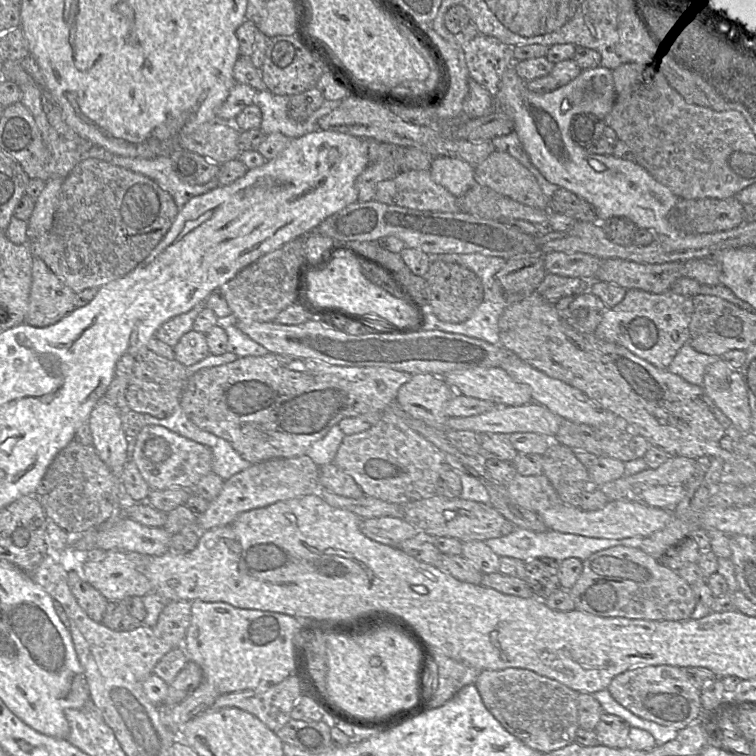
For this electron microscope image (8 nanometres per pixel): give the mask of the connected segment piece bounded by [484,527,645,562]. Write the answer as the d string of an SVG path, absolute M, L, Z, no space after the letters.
M516 527L516 529L508 535L488 539L484 541L486 545L499 557L512 557L524 562L534 559L547 557L561 562L567 558L577 558L581 561L586 560L592 554L605 550L614 546L639 547L645 537L632 537L625 539L602 539L586 537L578 534L562 533L554 530L546 530L544 532L534 532L528 529Z

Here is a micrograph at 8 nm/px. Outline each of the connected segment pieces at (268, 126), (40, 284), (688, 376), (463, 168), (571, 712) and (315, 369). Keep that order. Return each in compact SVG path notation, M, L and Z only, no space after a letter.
M268 89L257 91L254 103L262 112L260 130L268 135L279 132L289 138L298 138L318 128L318 120L336 109L342 100L324 100L322 105L307 120L296 122L288 116L290 95L277 95Z
M33 257L32 285L24 323L43 328L59 322L76 308L75 295L40 258Z
M687 343L680 349L667 369L688 383L702 387L707 367L718 359L722 358L700 353Z
M439 156L429 168L434 182L444 187L455 197L463 195L475 182L475 171L469 163L452 157Z
M523 668L483 670L475 681L490 713L512 735L530 748L548 753L575 741L579 692L561 682Z
M268 353L239 357L237 360L203 368L188 378L180 406L198 428L228 441L251 464L275 458L305 455L309 447L322 439L342 419L366 413L382 413L396 402L399 388L412 375L386 367L346 367L295 355Z

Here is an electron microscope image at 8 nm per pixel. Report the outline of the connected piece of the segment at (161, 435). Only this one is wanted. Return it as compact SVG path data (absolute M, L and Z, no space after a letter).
M145 425L141 429L130 460L135 462L151 490L192 490L203 476L212 472L212 452L207 446L159 425Z

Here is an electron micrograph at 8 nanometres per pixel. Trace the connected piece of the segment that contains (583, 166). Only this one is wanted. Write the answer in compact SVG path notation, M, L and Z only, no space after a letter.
M513 62L513 65L510 66L505 72L504 74L502 75L501 77L501 80L498 84L498 87L497 89L495 90L494 92L494 110L499 110L499 111L502 111L504 112L505 114L507 114L514 122L514 131L517 133L518 135L518 138L520 140L520 142L522 143L523 145L523 148L524 150L526 151L530 161L532 162L532 164L539 170L539 172L542 174L542 176L548 181L550 182L551 184L555 184L557 186L559 186L560 188L563 188L563 189L566 189L572 193L574 193L575 195L577 195L578 197L582 198L583 200L585 200L586 202L588 202L589 204L591 204L596 212L596 215L597 215L597 219L598 219L598 222L602 222L606 219L609 219L609 218L612 218L612 217L621 217L621 218L626 218L626 219L629 219L630 221L632 221L637 227L638 229L648 229L648 230L651 230L653 231L657 236L659 235L665 235L665 236L679 236L679 235L682 235L682 234L687 234L687 233L682 233L682 232L679 232L674 226L671 225L671 223L669 222L668 220L668 215L670 213L670 211L672 210L672 208L676 205L677 201L678 201L678 197L669 189L667 188L666 186L664 186L663 184L661 184L659 181L657 181L646 169L644 169L642 166L640 166L639 164L637 164L636 162L634 161L628 161L628 160L624 160L624 159L621 159L621 158L617 158L615 157L614 155L597 155L597 154L592 154L590 152L588 152L588 150L586 148L583 148L581 146L579 146L578 144L576 144L573 139L571 138L570 134L569 134L569 127L570 127L570 124L571 124L571 121L573 119L573 117L579 115L579 114L594 114L602 119L604 119L606 117L606 115L608 115L608 113L611 111L614 103L615 103L615 99L616 99L616 93L615 93L615 88L614 88L614 82L613 82L613 73L612 73L612 70L609 70L607 68L604 68L602 66L597 66L595 68L589 68L589 69L586 69L586 70L583 70L576 78L574 78L572 81L570 81L569 83L563 85L563 86L559 86L558 88L556 88L555 90L553 91L550 91L550 92L547 92L547 93L544 93L544 94L537 94L537 93L534 93L530 90L527 89L527 86L526 86L526 81L524 81L523 79L521 79L516 71L515 71L515 68L514 68L514 62Z

